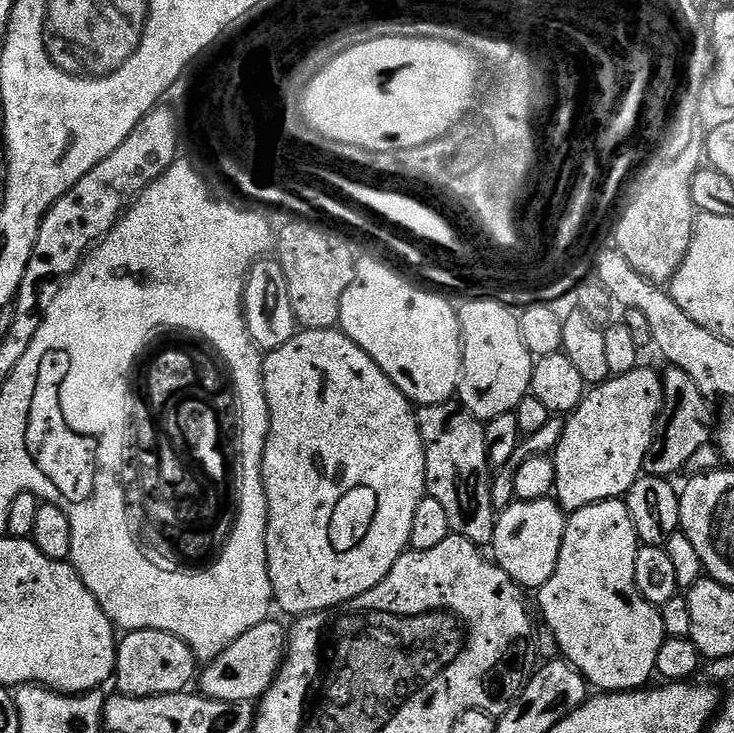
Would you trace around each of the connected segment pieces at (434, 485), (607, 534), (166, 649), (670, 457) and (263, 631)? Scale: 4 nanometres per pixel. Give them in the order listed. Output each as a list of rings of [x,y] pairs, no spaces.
[[[456,402],[426,404],[416,413],[426,454],[427,495],[438,498],[450,518],[453,533],[477,546],[491,545],[497,512],[492,505],[492,481],[488,476],[488,443],[484,424]]]
[[[623,499],[603,500],[585,508],[579,508],[577,512],[573,512],[567,517],[564,526],[564,537],[562,538],[562,550],[558,554],[558,566],[554,566],[554,574],[550,574],[550,582],[546,582],[538,589],[540,612],[544,615],[544,620],[548,623],[548,628],[552,631],[552,636],[556,639],[557,646],[560,647],[559,655],[567,660],[573,668],[579,670],[593,689],[599,690],[604,694],[643,689],[649,683],[647,680],[653,679],[656,663],[658,662],[658,650],[664,645],[666,639],[662,618],[660,617],[660,608],[657,605],[646,602],[646,598],[642,598],[642,594],[637,590],[634,582],[634,558],[636,557],[637,547],[638,541],[636,531],[634,530],[634,522],[630,518],[628,505]]]
[[[134,630],[124,632],[119,637],[114,673],[115,691],[119,695],[150,698],[151,696],[183,692],[191,685],[188,683],[191,680],[193,683],[197,676],[197,658],[190,650],[190,646],[186,646],[186,642],[182,642],[182,638],[178,638],[166,630]]]
[[[668,366],[665,369],[662,372],[664,402],[660,406],[660,416],[656,419],[656,432],[652,435],[652,445],[644,459],[644,472],[650,476],[672,478],[675,477],[675,472],[678,472],[678,474],[683,473],[686,462],[690,462],[690,457],[703,444],[709,443],[713,439],[714,424],[712,428],[712,408],[708,405],[711,404],[709,397],[704,396],[702,390],[698,390],[694,378],[690,378],[690,374],[686,374],[680,368]]]
[[[275,618],[263,620],[258,626],[246,630],[242,638],[230,642],[218,658],[207,661],[198,676],[199,695],[227,704],[252,704],[266,694],[275,682],[288,650],[288,632]]]

